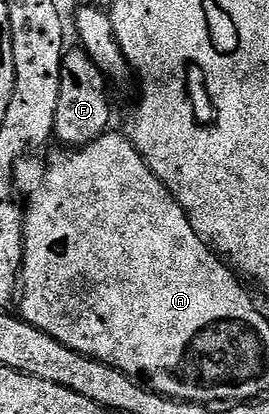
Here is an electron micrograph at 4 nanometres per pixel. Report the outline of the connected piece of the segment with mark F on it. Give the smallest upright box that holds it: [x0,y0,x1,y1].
[54,49,111,149]

